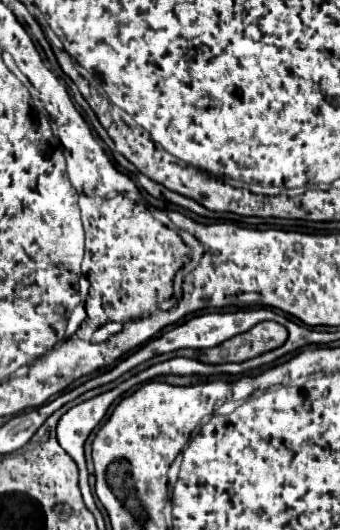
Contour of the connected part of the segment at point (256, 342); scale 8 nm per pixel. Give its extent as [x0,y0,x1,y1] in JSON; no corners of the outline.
[188,321,288,363]

